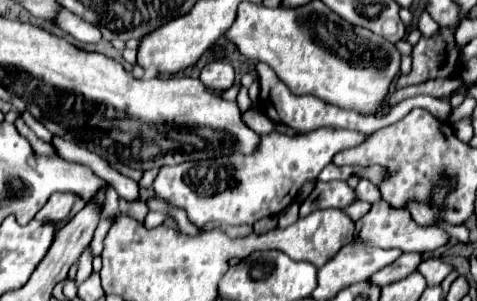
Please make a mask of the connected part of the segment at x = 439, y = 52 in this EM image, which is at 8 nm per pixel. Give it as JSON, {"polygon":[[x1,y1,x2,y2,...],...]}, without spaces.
{"polygon":[[440,28,432,38,420,38,412,52,412,72,400,76,398,88,426,82,432,78,448,78,460,66,460,50,454,44,454,30]]}

